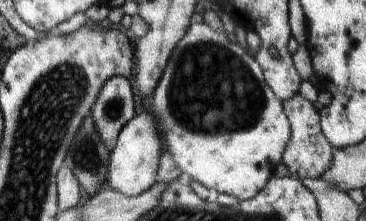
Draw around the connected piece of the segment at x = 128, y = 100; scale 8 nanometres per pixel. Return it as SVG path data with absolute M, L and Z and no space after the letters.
M111 77L101 87L90 110L101 142L111 152L121 129L136 115L133 88L123 77Z

